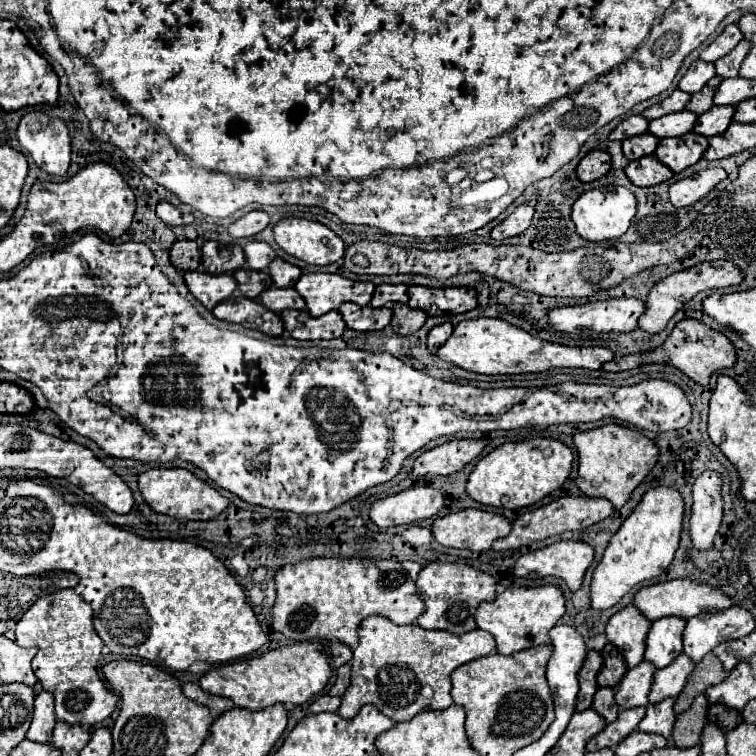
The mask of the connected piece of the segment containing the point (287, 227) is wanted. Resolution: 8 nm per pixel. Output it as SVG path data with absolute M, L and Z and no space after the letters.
M287 217L273 227L273 235L285 253L311 265L335 263L345 253L343 239L317 221Z

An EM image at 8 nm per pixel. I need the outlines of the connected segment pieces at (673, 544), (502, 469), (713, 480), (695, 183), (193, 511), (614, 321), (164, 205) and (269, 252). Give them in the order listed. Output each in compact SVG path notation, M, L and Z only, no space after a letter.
M649 489L633 513L623 521L619 531L611 537L591 581L591 607L609 609L637 583L659 577L679 547L679 533L683 521L683 499L675 489Z
M531 437L525 441L505 443L479 459L467 479L467 495L483 505L507 509L527 507L559 489L571 473L571 463L571 449L557 439Z
M705 471L693 485L693 505L689 517L689 537L695 549L709 549L723 517L721 479L715 471Z
M721 167L703 169L697 175L685 177L669 187L669 199L675 207L687 207L703 199L721 179L725 179L727 173Z
M181 467L149 469L143 475L139 475L137 483L143 493L143 499L155 511L173 515L173 517L181 517L181 519L213 519L229 505L229 499L223 497L215 487L211 487L207 481L199 479L197 475L193 475L191 471L181 469Z
M611 297L605 301L589 301L585 305L565 305L565 307L553 307L547 311L547 321L555 331L561 333L573 333L573 335L585 335L585 333L601 333L601 331L633 331L637 329L637 319L645 311L645 303L631 297Z
M161 201L157 205L157 215L161 217L161 221L165 221L169 227L175 227L175 225L183 225L183 215L177 207L173 207L171 203L167 201Z
M249 241L243 247L245 259L247 259L247 267L255 269L255 271L263 271L269 267L269 263L275 259L275 251L263 243L263 241Z

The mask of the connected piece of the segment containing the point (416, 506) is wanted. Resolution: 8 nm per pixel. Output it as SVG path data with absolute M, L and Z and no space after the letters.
M421 485L375 501L369 517L377 527L387 529L393 525L411 525L415 521L429 519L439 513L441 507L443 495L429 485Z

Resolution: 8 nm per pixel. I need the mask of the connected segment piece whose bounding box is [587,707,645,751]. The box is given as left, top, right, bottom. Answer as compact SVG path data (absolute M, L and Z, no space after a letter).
M645 707L621 711L613 723L609 723L601 733L597 733L593 739L589 739L587 751L599 751L605 747L615 749L619 741L623 741L631 731L637 729L637 723L643 719L643 715L645 715Z

